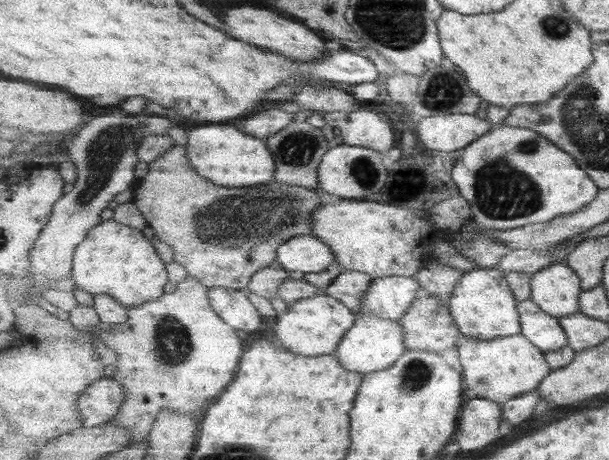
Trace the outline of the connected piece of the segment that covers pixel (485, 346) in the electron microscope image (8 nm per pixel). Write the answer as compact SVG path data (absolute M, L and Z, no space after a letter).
M522 333L492 340L480 340L464 334L457 347L466 387L472 389L478 398L487 398L502 405L520 394L537 390L552 371L546 353Z

